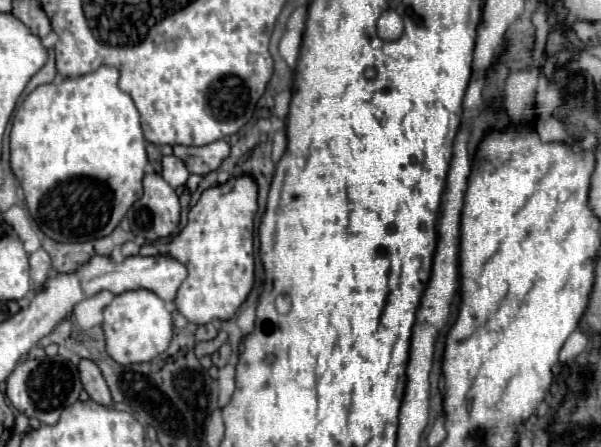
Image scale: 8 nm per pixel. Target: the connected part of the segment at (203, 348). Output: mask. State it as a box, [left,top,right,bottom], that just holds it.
[196,340,220,358]

